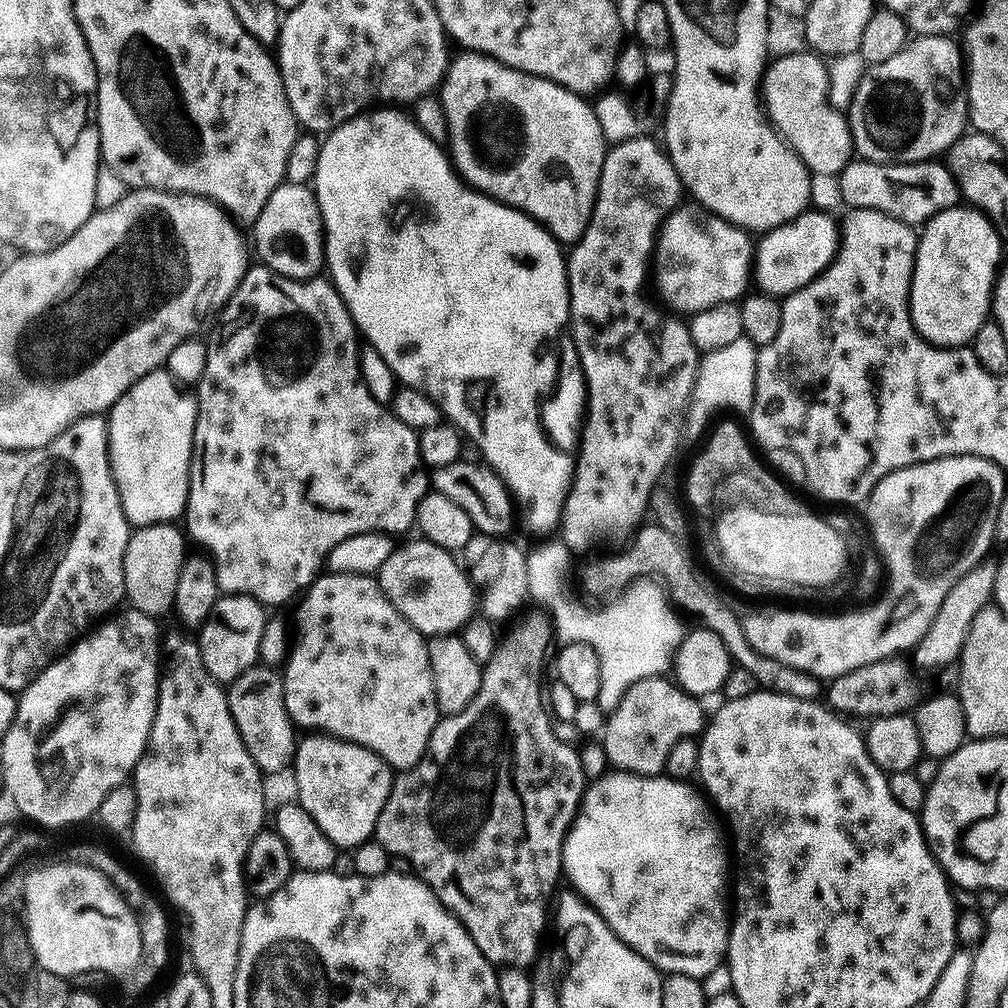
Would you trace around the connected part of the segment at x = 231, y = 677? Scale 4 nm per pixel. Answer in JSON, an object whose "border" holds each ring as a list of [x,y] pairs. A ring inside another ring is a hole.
{"border":[[[224,594],[217,600],[214,610],[210,610],[206,622],[198,630],[202,662],[208,673],[221,686],[234,683],[246,670],[257,667],[260,660],[262,630],[266,623],[264,612],[265,605],[254,598]]]}

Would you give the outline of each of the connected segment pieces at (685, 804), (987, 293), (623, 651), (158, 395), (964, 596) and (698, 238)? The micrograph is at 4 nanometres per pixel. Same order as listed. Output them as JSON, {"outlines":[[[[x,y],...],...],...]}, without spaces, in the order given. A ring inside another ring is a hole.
{"outlines":[[[[609,770],[602,776],[597,776],[584,789],[584,796],[580,799],[580,808],[576,812],[576,816],[572,820],[572,827],[568,829],[568,837],[564,839],[564,862],[562,865],[563,875],[569,880],[571,887],[582,897],[585,904],[589,904],[597,914],[599,914],[610,926],[612,933],[622,942],[626,942],[626,946],[630,946],[638,954],[642,954],[642,958],[649,960],[655,968],[659,968],[664,974],[686,974],[687,976],[695,976],[697,978],[705,978],[716,967],[725,963],[728,954],[728,930],[730,927],[730,848],[726,843],[726,836],[720,833],[721,821],[718,819],[717,813],[714,811],[713,805],[699,791],[695,792],[691,788],[691,783],[683,780],[673,780],[667,774],[659,776],[639,776],[633,772],[621,772],[619,770]]],[[[957,206],[934,214],[923,225],[916,242],[916,265],[912,271],[910,311],[917,334],[938,348],[959,348],[971,345],[978,326],[990,319],[992,289],[996,282],[1000,261],[1000,236],[993,224],[979,208]]],[[[559,539],[551,540],[539,543],[542,545],[527,553],[528,595],[551,616],[555,635],[559,639],[561,636],[564,644],[582,642],[594,646],[594,654],[598,654],[602,666],[602,686],[598,686],[595,700],[607,714],[618,706],[634,682],[664,676],[667,668],[669,671],[673,667],[676,649],[684,641],[686,625],[679,620],[681,617],[670,603],[667,591],[652,578],[640,578],[628,584],[611,602],[601,603],[604,604],[601,608],[580,604],[579,598],[564,585],[560,555],[565,555],[566,549]]],[[[157,370],[138,378],[122,398],[118,398],[116,405],[107,413],[108,422],[108,462],[112,466],[112,476],[116,479],[116,489],[122,502],[122,510],[126,514],[129,525],[143,526],[145,524],[167,524],[176,522],[183,517],[184,509],[188,507],[188,475],[190,474],[190,462],[192,461],[192,439],[194,438],[194,426],[196,425],[196,397],[188,396],[183,387],[176,383],[176,379],[167,370]]],[[[985,558],[975,564],[969,572],[962,574],[962,578],[954,582],[954,586],[950,586],[950,594],[942,598],[942,606],[938,606],[938,614],[934,614],[930,630],[926,630],[926,634],[916,644],[914,655],[918,665],[924,668],[940,668],[950,662],[959,661],[966,634],[970,634],[970,622],[974,622],[974,614],[989,607],[993,599],[996,565],[995,559]]],[[[677,206],[664,219],[656,238],[654,252],[657,257],[660,255],[664,260],[680,260],[680,265],[677,268],[664,268],[661,270],[660,292],[666,299],[676,300],[672,304],[673,310],[676,311],[673,313],[683,314],[685,317],[691,318],[697,312],[706,310],[710,306],[739,301],[749,291],[750,277],[754,272],[754,240],[744,229],[737,228],[729,220],[724,220],[721,216],[714,215],[707,208],[699,206],[684,207]]]]}

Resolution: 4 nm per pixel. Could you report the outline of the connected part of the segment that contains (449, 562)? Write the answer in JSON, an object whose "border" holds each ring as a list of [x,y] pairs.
{"border":[[[415,539],[401,548],[400,545],[393,547],[390,558],[382,562],[378,573],[380,588],[386,598],[390,598],[398,614],[406,617],[425,637],[459,633],[474,614],[473,581],[464,577],[465,569],[453,553],[447,552],[442,546],[431,544],[429,540]]]}

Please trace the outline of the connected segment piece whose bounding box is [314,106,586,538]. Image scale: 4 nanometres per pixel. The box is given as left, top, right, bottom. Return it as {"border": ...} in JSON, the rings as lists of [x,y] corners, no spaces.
{"border":[[[376,106],[376,107],[373,107],[373,108],[372,108],[372,109],[371,109],[371,110],[365,110],[365,111],[363,111],[363,112],[361,112],[361,113],[360,113],[360,115],[358,115],[358,116],[356,116],[356,117],[355,117],[355,118],[353,118],[353,120],[348,120],[348,121],[347,121],[347,122],[345,122],[345,124],[340,124],[340,125],[338,125],[338,127],[337,127],[337,128],[334,128],[334,129],[332,129],[332,131],[331,131],[331,132],[329,132],[329,133],[327,133],[327,135],[325,135],[325,136],[324,136],[324,137],[323,137],[323,140],[322,140],[322,143],[321,143],[321,145],[320,145],[320,153],[319,153],[319,154],[318,154],[318,166],[317,166],[317,167],[316,167],[316,174],[315,174],[315,177],[314,177],[314,191],[315,191],[315,193],[316,193],[316,201],[317,201],[317,202],[318,202],[318,206],[319,206],[319,207],[320,207],[320,216],[321,216],[321,217],[322,217],[322,219],[324,219],[324,258],[325,258],[325,261],[326,261],[326,272],[329,272],[329,274],[328,274],[328,273],[327,273],[327,275],[328,275],[328,276],[329,276],[329,277],[330,277],[330,280],[331,280],[331,283],[333,283],[333,284],[335,284],[335,285],[336,285],[336,292],[337,292],[337,293],[338,293],[338,295],[339,295],[339,296],[340,296],[340,297],[342,297],[342,299],[343,299],[343,300],[344,300],[344,305],[345,305],[345,306],[346,306],[346,307],[347,307],[347,308],[348,308],[348,312],[349,312],[349,313],[350,313],[350,314],[351,314],[351,316],[352,316],[352,321],[353,321],[353,322],[354,322],[354,323],[355,323],[355,324],[356,324],[356,326],[357,326],[357,329],[358,329],[358,332],[359,332],[359,335],[360,335],[360,336],[361,336],[361,337],[363,337],[363,339],[364,339],[364,340],[365,340],[365,341],[367,341],[367,343],[369,343],[369,344],[372,344],[372,345],[373,345],[373,346],[374,346],[374,350],[378,350],[378,354],[382,354],[382,358],[386,358],[386,366],[390,366],[390,370],[394,370],[394,374],[395,374],[395,375],[396,375],[396,378],[397,378],[397,381],[399,381],[399,383],[400,383],[400,384],[401,384],[401,385],[404,385],[404,386],[407,386],[407,387],[409,387],[409,388],[416,388],[416,389],[417,389],[417,390],[419,390],[419,391],[420,391],[420,392],[421,392],[421,393],[422,393],[422,394],[426,394],[426,395],[427,395],[427,396],[428,396],[428,397],[430,397],[430,398],[431,398],[431,400],[433,400],[433,401],[434,401],[434,402],[435,402],[435,404],[438,404],[438,405],[440,405],[440,411],[441,411],[441,413],[443,413],[443,415],[444,415],[444,416],[445,416],[445,417],[447,417],[447,419],[448,419],[448,420],[449,420],[449,421],[450,421],[450,423],[451,423],[451,424],[453,424],[453,425],[454,425],[454,426],[455,426],[455,428],[459,428],[459,429],[460,429],[460,431],[461,431],[461,433],[463,433],[463,435],[464,435],[464,436],[465,436],[465,437],[467,437],[467,439],[468,439],[468,440],[469,440],[469,441],[471,441],[471,443],[473,443],[473,444],[476,444],[476,445],[477,445],[477,446],[478,446],[478,450],[479,450],[479,451],[480,451],[480,455],[481,455],[481,457],[482,457],[482,460],[483,460],[483,463],[485,463],[485,464],[487,464],[487,465],[488,465],[488,467],[489,467],[489,468],[493,468],[493,469],[494,469],[494,471],[495,471],[495,472],[496,472],[496,473],[497,473],[497,474],[498,474],[498,475],[500,475],[500,477],[501,477],[501,478],[502,478],[502,482],[503,482],[503,483],[504,483],[504,484],[505,484],[505,485],[506,485],[506,486],[507,486],[507,487],[508,487],[508,494],[509,494],[509,496],[511,496],[511,497],[512,497],[512,499],[513,499],[513,501],[514,501],[514,508],[515,508],[515,511],[516,511],[516,512],[517,512],[517,513],[518,513],[518,524],[519,524],[519,527],[520,527],[520,524],[521,524],[521,526],[522,526],[522,527],[524,527],[524,528],[525,528],[525,530],[526,530],[526,531],[528,531],[528,532],[533,532],[533,534],[534,534],[534,535],[536,535],[536,536],[542,536],[542,537],[538,537],[538,538],[544,538],[544,537],[547,537],[547,536],[548,536],[548,535],[549,535],[549,534],[552,534],[552,533],[548,533],[548,534],[547,534],[547,532],[552,532],[552,531],[554,531],[554,530],[555,530],[555,528],[556,528],[556,531],[557,531],[557,528],[558,528],[558,525],[559,525],[559,524],[560,524],[560,523],[561,523],[561,520],[562,520],[562,517],[563,517],[563,514],[564,514],[564,503],[565,503],[565,502],[566,502],[566,500],[567,500],[567,498],[568,498],[568,492],[569,492],[569,491],[571,491],[571,489],[572,489],[572,480],[573,480],[573,477],[574,477],[574,476],[575,476],[575,475],[576,475],[576,465],[577,465],[577,463],[578,463],[578,460],[577,460],[577,457],[576,457],[576,456],[575,456],[575,455],[573,455],[573,453],[575,453],[575,452],[576,452],[576,451],[577,451],[577,448],[578,448],[578,445],[579,445],[579,443],[580,443],[580,441],[581,441],[581,437],[582,437],[582,421],[583,421],[583,420],[584,420],[584,419],[585,419],[585,416],[586,416],[586,389],[585,389],[585,387],[584,387],[584,372],[583,372],[583,371],[582,371],[582,370],[581,370],[581,368],[580,368],[580,359],[578,359],[578,357],[576,357],[576,345],[575,345],[575,344],[573,344],[573,343],[572,343],[572,341],[571,341],[571,339],[568,339],[568,338],[564,338],[564,340],[556,340],[556,339],[558,339],[558,338],[559,338],[559,336],[560,336],[560,335],[562,335],[562,334],[563,334],[563,332],[564,332],[564,335],[565,335],[565,332],[566,332],[566,329],[567,329],[567,328],[568,328],[568,327],[569,327],[569,324],[570,324],[570,321],[569,321],[569,319],[568,319],[568,269],[567,269],[567,267],[566,267],[566,256],[565,256],[565,253],[564,253],[564,252],[563,252],[563,251],[562,251],[562,245],[561,245],[561,243],[560,243],[560,241],[559,241],[559,240],[557,240],[557,239],[556,239],[556,237],[554,237],[554,236],[551,236],[551,235],[550,235],[550,233],[549,233],[549,232],[547,232],[547,231],[546,231],[546,230],[545,230],[545,229],[544,229],[544,225],[543,225],[543,224],[539,224],[539,222],[538,222],[538,221],[537,221],[537,220],[533,220],[533,219],[532,219],[532,217],[530,217],[530,216],[528,216],[528,215],[527,215],[527,214],[526,214],[526,213],[525,213],[525,212],[519,212],[519,211],[518,211],[518,209],[516,209],[516,208],[511,208],[511,207],[510,207],[510,206],[506,206],[506,205],[505,205],[505,204],[499,204],[499,203],[498,203],[498,201],[497,201],[497,200],[492,200],[492,199],[490,199],[490,197],[488,197],[488,196],[485,196],[485,195],[484,195],[484,193],[482,193],[482,192],[478,192],[478,191],[475,191],[475,190],[473,190],[473,189],[471,189],[471,188],[469,188],[469,187],[468,187],[468,185],[467,185],[467,184],[465,184],[465,183],[464,183],[464,181],[463,181],[463,180],[461,180],[461,179],[460,179],[460,177],[459,177],[459,176],[457,176],[457,174],[456,174],[456,169],[455,169],[455,168],[453,168],[453,166],[452,166],[452,162],[451,162],[451,159],[449,159],[449,157],[448,157],[448,156],[447,156],[447,155],[446,155],[446,152],[445,152],[445,149],[444,149],[444,148],[443,148],[443,147],[441,147],[441,145],[439,145],[439,144],[435,144],[435,143],[434,143],[434,141],[433,141],[433,140],[431,140],[431,139],[430,139],[430,138],[426,138],[426,134],[422,134],[422,130],[421,130],[421,129],[420,129],[420,128],[419,128],[419,127],[418,127],[418,125],[416,125],[416,121],[415,121],[415,119],[413,119],[413,117],[412,117],[412,116],[411,116],[411,115],[409,115],[409,113],[408,113],[408,116],[407,116],[407,114],[406,114],[406,113],[404,113],[404,112],[407,112],[407,111],[404,111],[404,110],[401,110],[401,109],[400,109],[400,108],[399,108],[399,107],[396,107],[396,106]]]}

